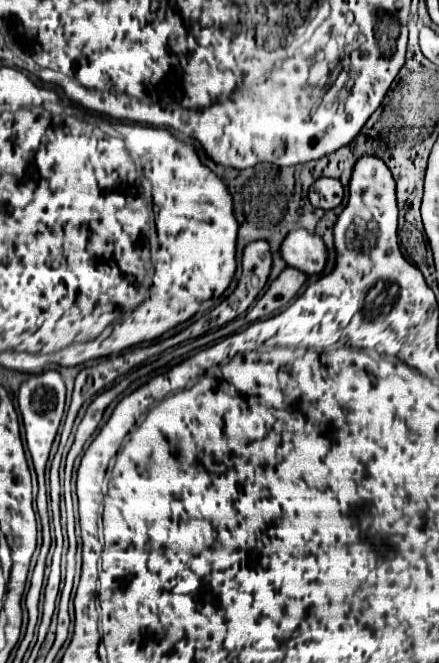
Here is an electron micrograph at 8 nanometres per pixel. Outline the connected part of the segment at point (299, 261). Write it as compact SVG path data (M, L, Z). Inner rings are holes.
M292 230L282 242L282 258L308 276L320 274L328 262L328 248L318 234L308 230Z

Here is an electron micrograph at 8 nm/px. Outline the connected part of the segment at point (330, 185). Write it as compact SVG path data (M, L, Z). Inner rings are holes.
M320 178L312 184L310 188L310 202L314 208L322 208L322 210L332 210L336 206L342 204L344 200L344 188L340 184L340 180L334 178Z

